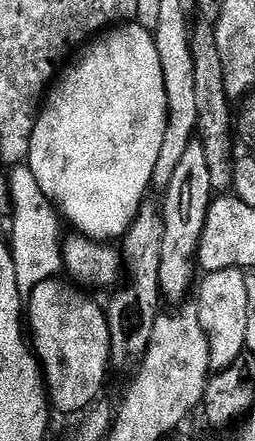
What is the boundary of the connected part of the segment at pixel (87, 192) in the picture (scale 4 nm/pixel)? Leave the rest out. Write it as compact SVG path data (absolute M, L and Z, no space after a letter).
M136 21L108 28L104 33L96 36L80 52L80 55L81 60L78 63L70 62L64 68L63 74L56 80L55 89L48 92L41 110L37 112L37 124L31 133L27 165L31 169L31 173L35 173L35 181L39 181L39 189L43 189L43 193L53 202L54 207L64 216L67 223L67 218L69 218L69 223L73 226L70 228L74 232L94 241L117 241L133 224L138 209L142 203L146 202L148 195L145 194L151 191L155 161L159 161L159 148L163 146L163 133L167 133L167 88L163 86L163 68L159 65L159 49L155 49L153 33L143 29Z

